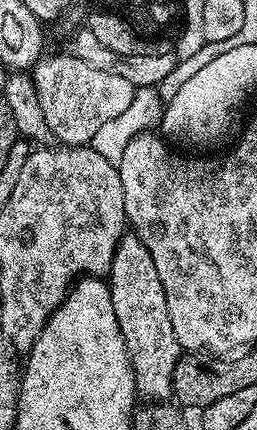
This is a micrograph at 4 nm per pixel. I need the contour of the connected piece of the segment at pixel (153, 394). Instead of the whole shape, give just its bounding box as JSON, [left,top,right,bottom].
[109,230,181,402]

